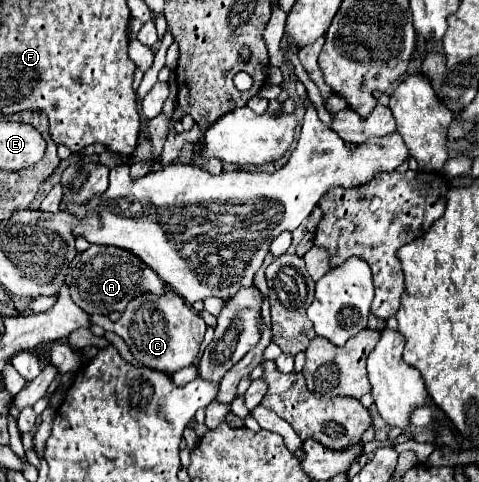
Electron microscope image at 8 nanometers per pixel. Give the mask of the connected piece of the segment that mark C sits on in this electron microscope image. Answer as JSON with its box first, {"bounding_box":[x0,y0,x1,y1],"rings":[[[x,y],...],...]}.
{"bounding_box":[98,289,206,375],"rings":[[[168,289],[164,297],[156,297],[150,293],[140,295],[128,303],[120,321],[112,323],[108,317],[102,317],[98,325],[106,331],[114,331],[116,335],[120,335],[126,341],[132,355],[146,367],[168,375],[174,375],[176,371],[190,367],[198,359],[200,343],[204,341],[206,331],[206,323],[200,319],[200,315],[172,289]]]}

